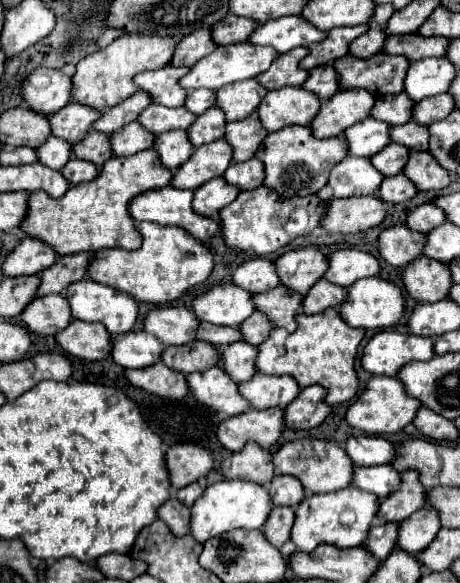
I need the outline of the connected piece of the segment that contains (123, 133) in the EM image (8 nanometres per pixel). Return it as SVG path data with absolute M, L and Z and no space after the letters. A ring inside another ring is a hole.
M130 122L122 130L110 134L112 152L116 156L132 156L136 152L148 150L154 146L154 140L156 136L150 130L144 130L144 126L138 122Z

